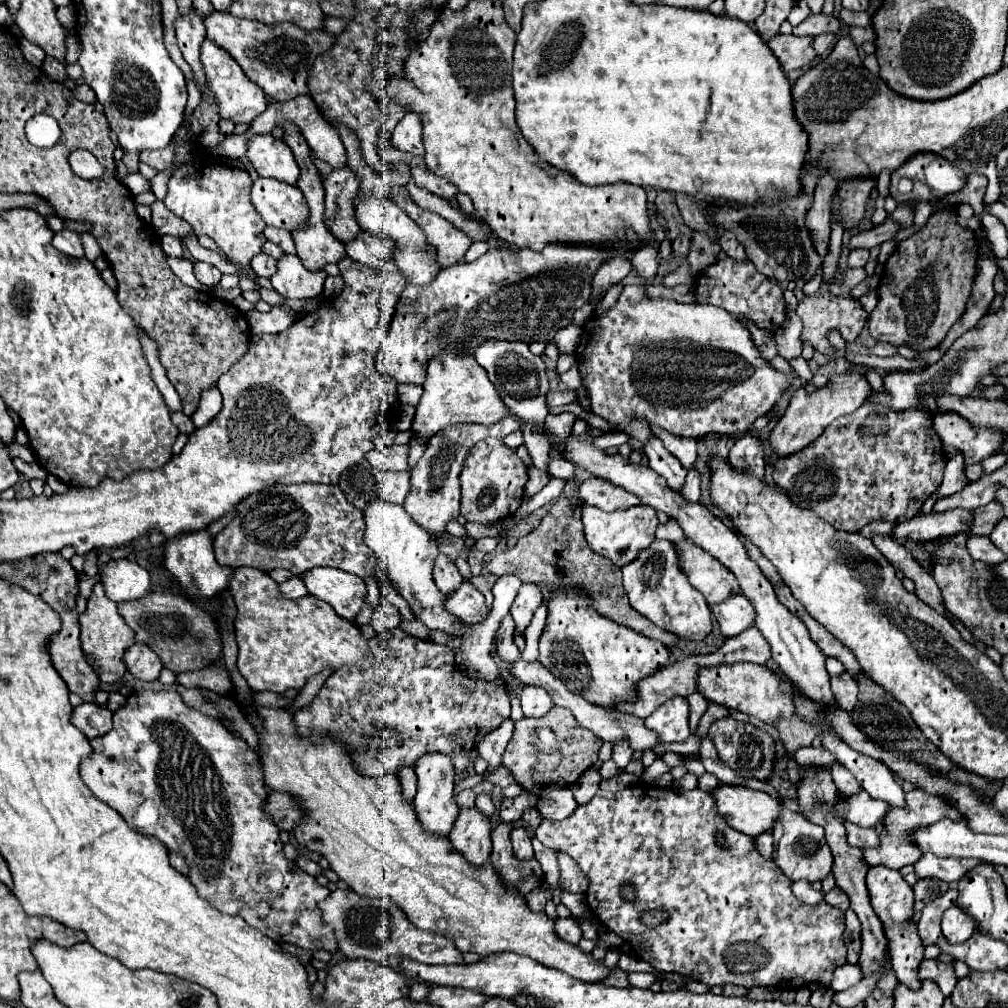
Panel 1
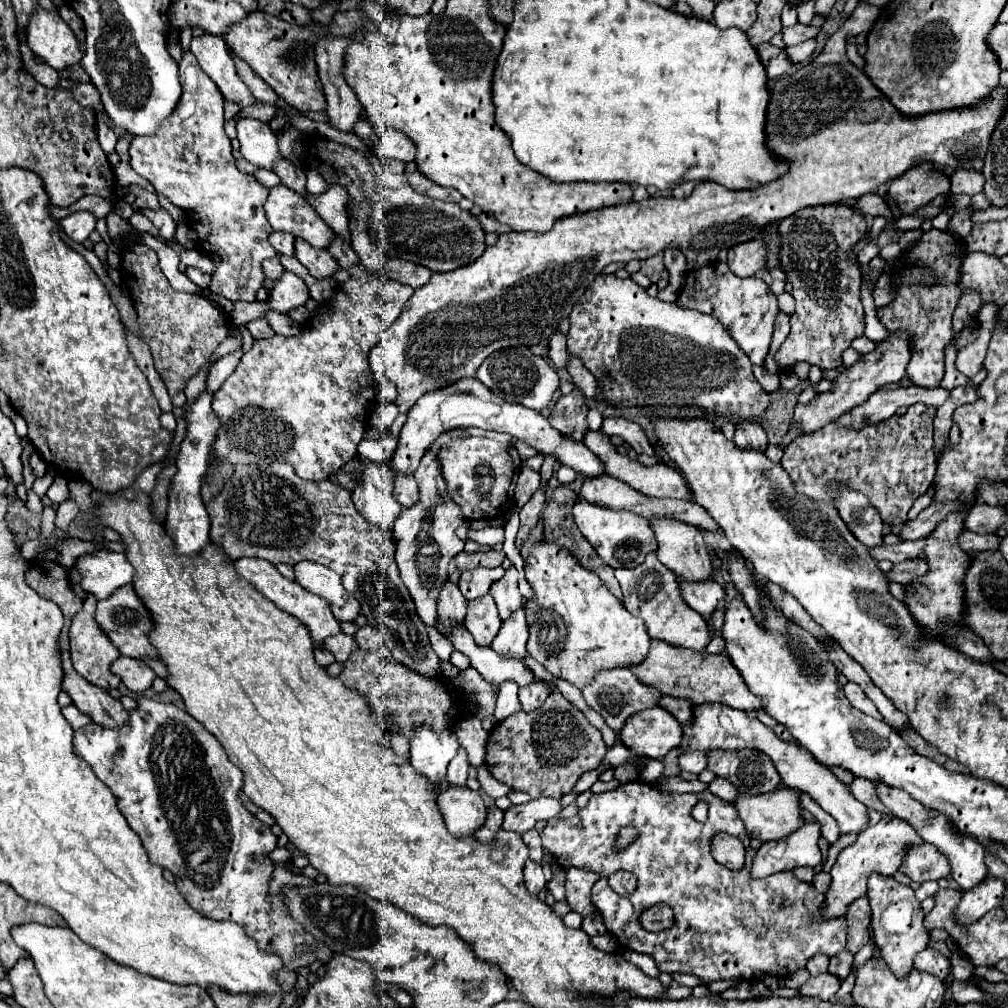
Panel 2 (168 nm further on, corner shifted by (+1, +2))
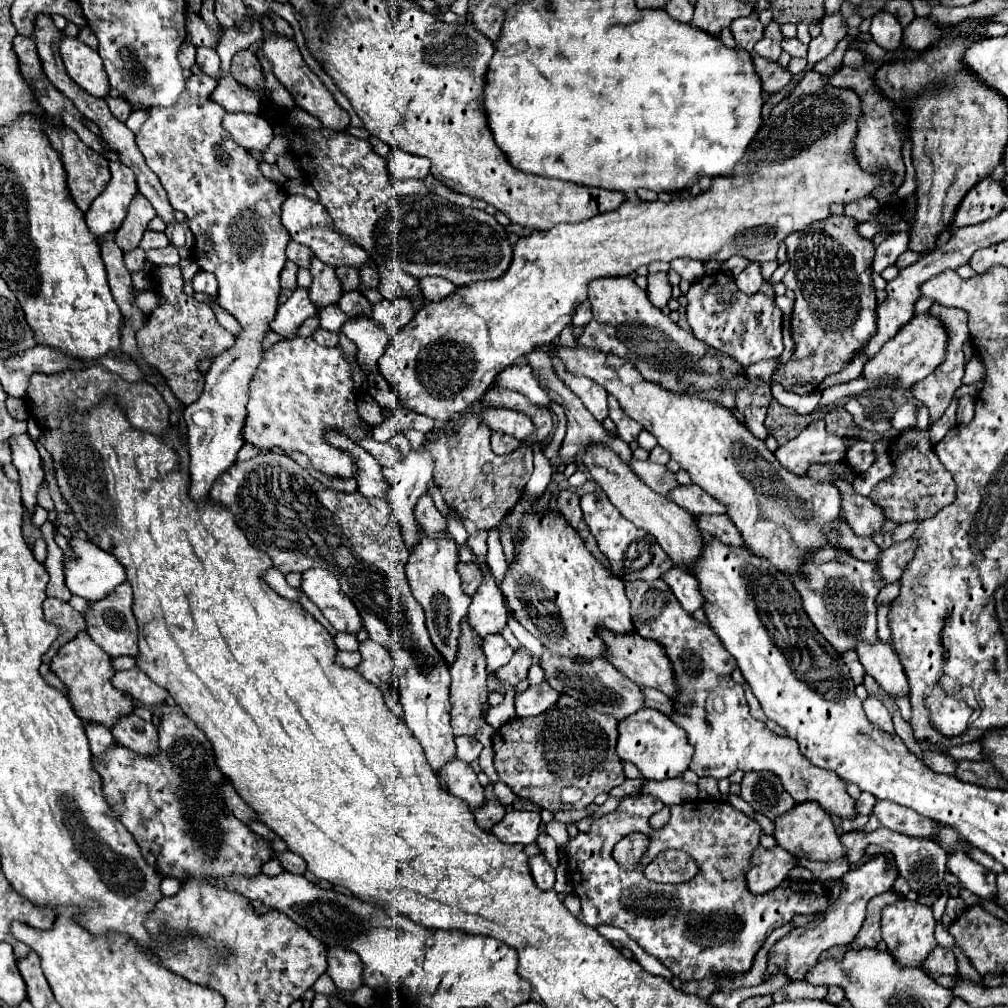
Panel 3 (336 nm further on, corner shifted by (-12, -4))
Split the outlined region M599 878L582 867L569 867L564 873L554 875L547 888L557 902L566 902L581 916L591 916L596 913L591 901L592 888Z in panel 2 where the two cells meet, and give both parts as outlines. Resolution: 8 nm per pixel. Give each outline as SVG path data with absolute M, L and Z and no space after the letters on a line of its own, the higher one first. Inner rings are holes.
M569 867L564 871L565 882L565 896L567 904L571 910L578 912L581 916L591 916L596 913L595 906L591 901L592 888L595 881L600 876L591 873L584 868Z
M561 873L554 875L551 882L548 882L547 884L547 888L550 890L557 902L567 902L567 898L565 896L565 882L565 874Z

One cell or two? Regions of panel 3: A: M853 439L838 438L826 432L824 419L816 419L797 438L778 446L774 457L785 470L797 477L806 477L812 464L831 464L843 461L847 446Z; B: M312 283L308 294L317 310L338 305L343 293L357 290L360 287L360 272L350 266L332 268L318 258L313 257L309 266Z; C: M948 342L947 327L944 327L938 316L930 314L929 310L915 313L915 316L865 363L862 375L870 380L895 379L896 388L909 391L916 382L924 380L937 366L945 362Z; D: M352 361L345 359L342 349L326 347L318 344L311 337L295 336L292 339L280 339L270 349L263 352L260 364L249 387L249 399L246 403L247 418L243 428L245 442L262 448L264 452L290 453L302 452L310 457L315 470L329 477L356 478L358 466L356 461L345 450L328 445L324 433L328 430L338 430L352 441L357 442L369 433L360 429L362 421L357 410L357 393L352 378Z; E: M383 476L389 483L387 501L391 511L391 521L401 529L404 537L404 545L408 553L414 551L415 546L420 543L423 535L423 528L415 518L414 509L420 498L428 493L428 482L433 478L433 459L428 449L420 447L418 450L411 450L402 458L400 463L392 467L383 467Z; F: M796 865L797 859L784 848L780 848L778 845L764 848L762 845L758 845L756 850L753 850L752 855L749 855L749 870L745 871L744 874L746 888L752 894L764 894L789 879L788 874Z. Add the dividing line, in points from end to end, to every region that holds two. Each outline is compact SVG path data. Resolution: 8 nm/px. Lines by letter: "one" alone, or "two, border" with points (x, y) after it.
A: one
B: two, border (335, 269), (336, 279), (340, 284), (342, 293)
C: one
D: one
E: one
F: one

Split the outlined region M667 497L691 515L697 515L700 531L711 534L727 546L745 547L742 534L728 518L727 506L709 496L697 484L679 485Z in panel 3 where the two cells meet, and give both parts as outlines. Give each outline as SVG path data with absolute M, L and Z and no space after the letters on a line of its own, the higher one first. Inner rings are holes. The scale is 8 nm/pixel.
M697 484L679 485L667 497L668 500L678 504L684 510L688 510L691 515L727 515L727 506L709 496Z
M697 515L697 528L718 538L727 546L745 547L742 534L728 518L728 515Z

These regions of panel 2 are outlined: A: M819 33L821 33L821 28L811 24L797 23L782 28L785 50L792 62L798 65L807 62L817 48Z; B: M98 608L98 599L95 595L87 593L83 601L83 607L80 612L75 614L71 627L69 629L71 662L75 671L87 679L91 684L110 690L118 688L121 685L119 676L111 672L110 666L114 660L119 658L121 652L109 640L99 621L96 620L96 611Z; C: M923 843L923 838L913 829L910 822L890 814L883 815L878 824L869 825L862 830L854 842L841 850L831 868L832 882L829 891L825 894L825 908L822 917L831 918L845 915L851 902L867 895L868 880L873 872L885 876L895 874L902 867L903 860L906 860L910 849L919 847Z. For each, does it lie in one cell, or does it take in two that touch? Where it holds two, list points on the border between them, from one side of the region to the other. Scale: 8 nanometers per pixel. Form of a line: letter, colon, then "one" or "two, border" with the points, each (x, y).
A: two, border (816, 39), (810, 37), (786, 47)
B: one
C: one

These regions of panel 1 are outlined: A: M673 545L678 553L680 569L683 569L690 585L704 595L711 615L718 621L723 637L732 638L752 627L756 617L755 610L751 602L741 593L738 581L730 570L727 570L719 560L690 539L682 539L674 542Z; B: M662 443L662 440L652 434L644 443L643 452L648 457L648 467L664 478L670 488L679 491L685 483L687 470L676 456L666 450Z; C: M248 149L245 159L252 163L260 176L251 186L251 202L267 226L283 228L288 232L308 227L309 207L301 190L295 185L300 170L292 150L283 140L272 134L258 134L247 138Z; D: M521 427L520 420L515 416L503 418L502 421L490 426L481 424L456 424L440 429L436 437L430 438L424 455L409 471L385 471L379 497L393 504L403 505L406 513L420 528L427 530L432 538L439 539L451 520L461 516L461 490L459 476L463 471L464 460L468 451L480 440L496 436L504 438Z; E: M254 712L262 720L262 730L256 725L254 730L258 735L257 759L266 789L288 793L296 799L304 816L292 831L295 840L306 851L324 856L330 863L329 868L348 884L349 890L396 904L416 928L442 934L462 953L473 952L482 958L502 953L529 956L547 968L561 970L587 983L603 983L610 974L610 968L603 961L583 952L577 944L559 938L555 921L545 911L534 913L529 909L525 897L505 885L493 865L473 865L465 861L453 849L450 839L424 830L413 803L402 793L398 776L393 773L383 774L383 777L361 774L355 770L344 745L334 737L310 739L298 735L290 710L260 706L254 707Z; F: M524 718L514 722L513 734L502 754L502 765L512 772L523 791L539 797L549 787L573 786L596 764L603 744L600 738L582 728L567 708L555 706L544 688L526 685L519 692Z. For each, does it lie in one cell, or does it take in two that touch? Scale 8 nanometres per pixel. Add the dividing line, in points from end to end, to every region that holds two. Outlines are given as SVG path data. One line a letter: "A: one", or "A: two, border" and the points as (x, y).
A: two, border (740, 593), (736, 592), (721, 601), (708, 604)
B: one
C: two, border (260, 177), (271, 177), (294, 185)
D: two, border (410, 470), (410, 488), (403, 504)
E: one
F: two, border (553, 707), (542, 716), (535, 718), (524, 717)

